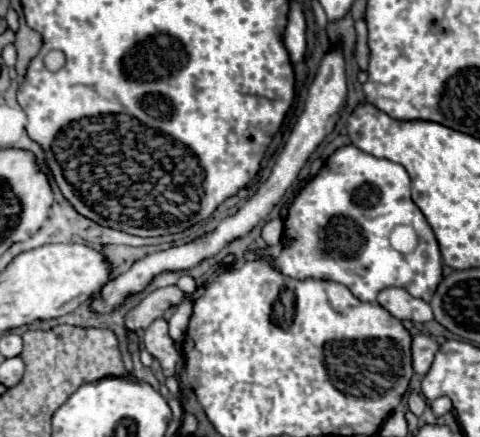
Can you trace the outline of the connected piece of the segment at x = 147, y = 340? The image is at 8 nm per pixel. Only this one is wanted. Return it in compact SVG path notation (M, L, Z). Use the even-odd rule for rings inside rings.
M164 318L154 320L144 334L144 346L162 366L164 376L176 376L176 362L182 358L174 346L174 340L168 336L168 322Z

